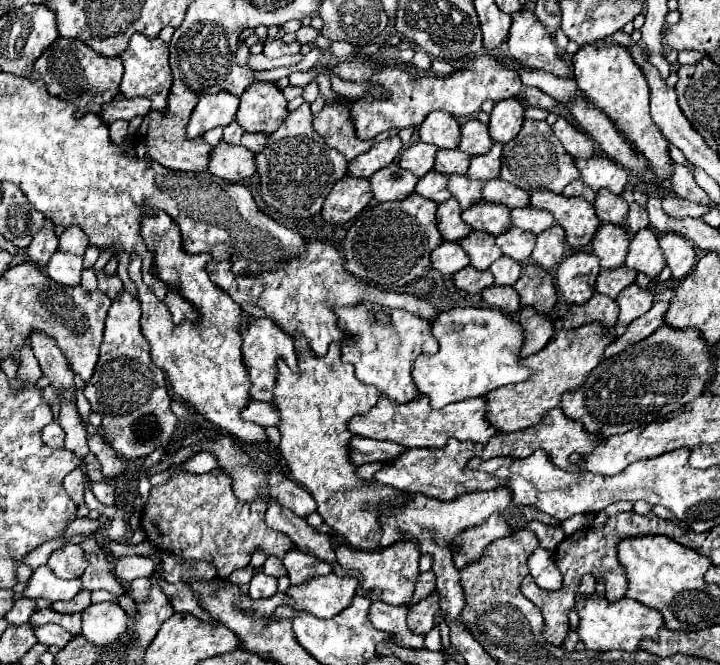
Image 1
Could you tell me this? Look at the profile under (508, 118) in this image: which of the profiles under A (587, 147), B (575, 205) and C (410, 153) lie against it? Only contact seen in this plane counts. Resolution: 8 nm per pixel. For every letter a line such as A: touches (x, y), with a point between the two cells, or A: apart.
A: apart
B: apart
C: apart

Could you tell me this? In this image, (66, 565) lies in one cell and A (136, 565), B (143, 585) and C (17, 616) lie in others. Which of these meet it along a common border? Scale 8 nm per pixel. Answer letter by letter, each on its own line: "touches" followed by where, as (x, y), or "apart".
A: apart
B: apart
C: apart

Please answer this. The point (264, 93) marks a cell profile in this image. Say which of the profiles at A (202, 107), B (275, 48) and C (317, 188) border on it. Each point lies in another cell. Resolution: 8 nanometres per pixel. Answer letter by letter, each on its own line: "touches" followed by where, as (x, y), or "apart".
A: touches (237, 108)
B: apart
C: touches (280, 125)

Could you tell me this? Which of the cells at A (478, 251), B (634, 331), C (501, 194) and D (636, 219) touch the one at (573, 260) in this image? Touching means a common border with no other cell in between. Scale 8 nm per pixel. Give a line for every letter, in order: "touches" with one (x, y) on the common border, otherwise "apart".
A: apart
B: apart
C: apart
D: apart

